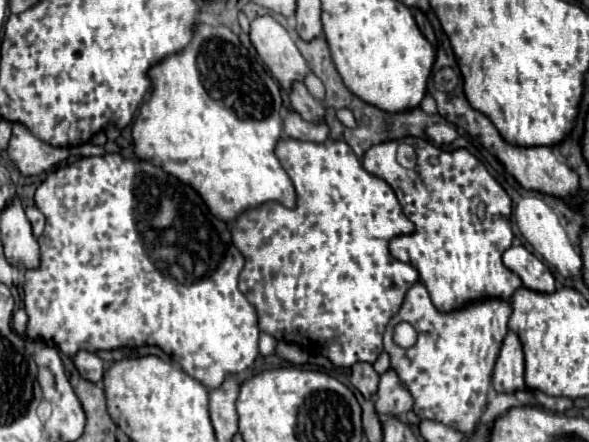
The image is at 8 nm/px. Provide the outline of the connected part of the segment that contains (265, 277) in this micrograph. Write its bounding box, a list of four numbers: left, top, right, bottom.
[231,139,419,367]

